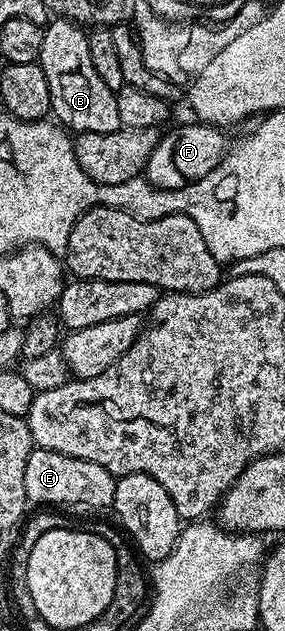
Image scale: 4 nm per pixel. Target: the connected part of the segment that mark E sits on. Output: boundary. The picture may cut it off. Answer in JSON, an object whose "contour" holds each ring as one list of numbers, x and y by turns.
{"contour":[[44,447,32,450,25,465,25,493,28,504,48,503,51,507,107,507,115,502,116,476,93,461,69,457]]}

